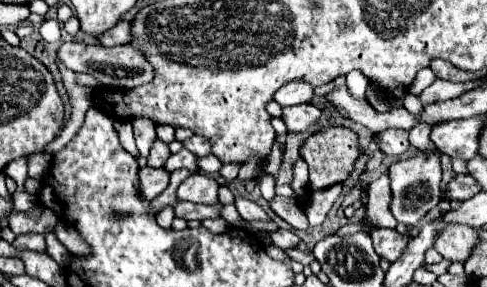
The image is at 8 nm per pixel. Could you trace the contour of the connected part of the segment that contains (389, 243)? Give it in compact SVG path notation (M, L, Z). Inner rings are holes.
M383 227L383 229L375 229L371 233L371 239L373 239L373 247L375 247L377 255L393 263L407 251L411 235L399 233L397 229L385 229Z

